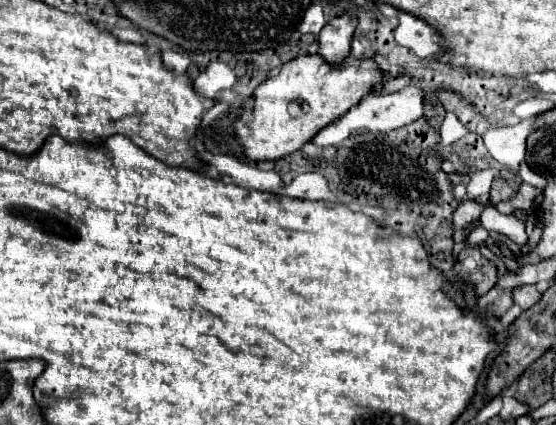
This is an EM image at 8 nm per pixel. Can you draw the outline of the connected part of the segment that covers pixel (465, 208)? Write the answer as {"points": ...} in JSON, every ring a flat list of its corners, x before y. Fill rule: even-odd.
{"points":[[464,200,464,202,460,202,458,210,454,212,454,228,456,228,456,230,462,230,464,226,470,226,472,222,476,222,476,220,478,220,480,212,482,212,482,204,468,206,468,204,466,204,466,200]]}

